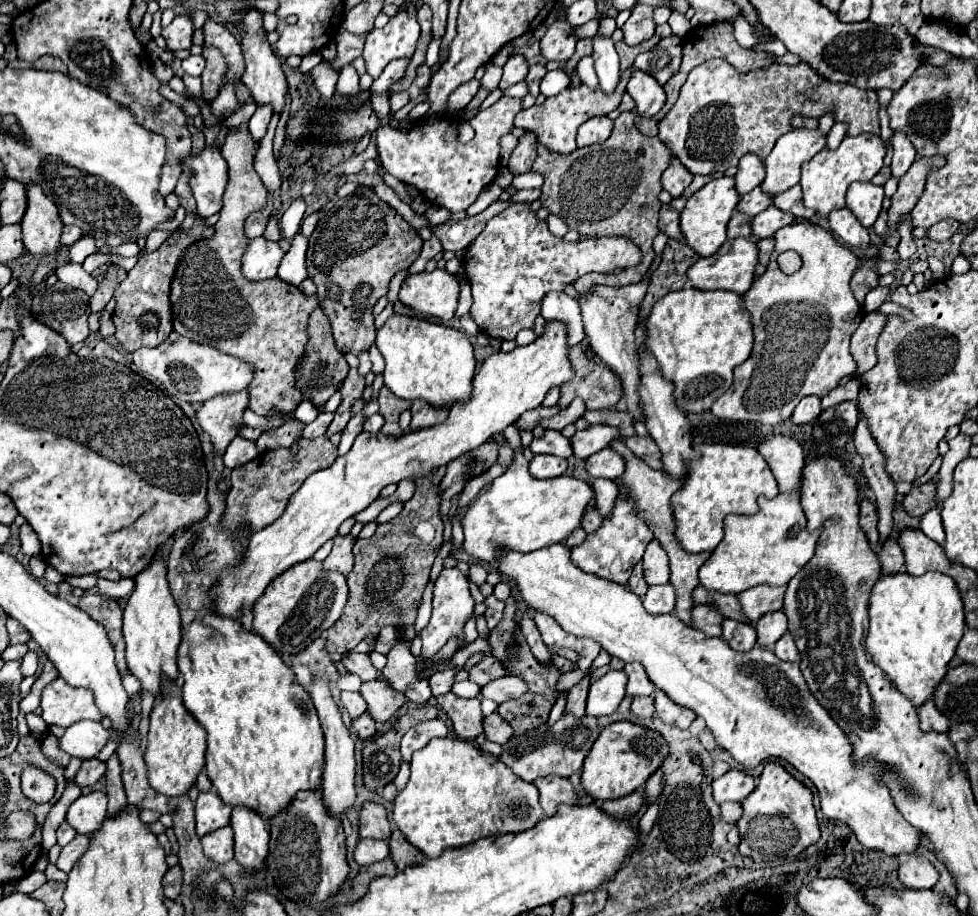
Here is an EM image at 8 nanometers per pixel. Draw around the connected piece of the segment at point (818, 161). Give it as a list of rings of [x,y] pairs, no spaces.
[[[857,135],[845,137],[835,151],[823,149],[811,161],[801,167],[801,189],[805,207],[815,209],[821,217],[829,217],[833,209],[845,207],[845,191],[855,181],[871,181],[875,173],[883,167],[885,143],[879,135]]]

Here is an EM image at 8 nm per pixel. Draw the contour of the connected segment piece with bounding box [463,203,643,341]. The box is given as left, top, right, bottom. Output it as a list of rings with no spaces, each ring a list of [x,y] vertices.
[[[513,203],[499,215],[487,221],[485,229],[477,235],[477,239],[465,249],[463,263],[465,275],[473,291],[473,305],[471,317],[479,325],[479,329],[495,339],[515,339],[521,329],[531,329],[535,317],[539,315],[539,303],[547,291],[563,291],[565,285],[577,281],[581,275],[591,271],[621,271],[621,269],[635,269],[641,263],[641,249],[631,239],[623,235],[611,237],[597,237],[587,241],[563,243],[563,239],[553,237],[547,229],[545,221],[537,221],[535,213],[529,209],[527,203]]]

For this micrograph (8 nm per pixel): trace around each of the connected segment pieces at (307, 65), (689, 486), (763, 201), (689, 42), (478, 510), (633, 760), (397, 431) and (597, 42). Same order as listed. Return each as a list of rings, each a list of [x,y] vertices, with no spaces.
[[[314,51],[313,53],[310,53],[302,58],[298,70],[300,73],[305,74],[311,71],[321,61],[323,61],[321,51]]]
[[[702,443],[695,445],[695,451],[699,457],[693,461],[687,461],[687,475],[683,479],[683,487],[671,497],[671,509],[675,517],[675,537],[681,543],[681,547],[687,553],[700,553],[713,551],[721,543],[721,523],[727,515],[753,515],[759,511],[757,497],[775,497],[777,483],[771,475],[771,469],[767,467],[763,455],[757,449],[751,449],[746,445],[708,445],[715,443]]]
[[[755,187],[753,191],[741,195],[741,199],[739,199],[739,203],[737,203],[737,211],[739,211],[739,213],[745,213],[745,215],[749,215],[749,217],[755,217],[755,215],[759,215],[761,211],[765,211],[765,209],[771,205],[771,201],[773,201],[773,199],[771,199],[767,193],[763,193],[761,187]]]
[[[727,21],[727,23],[713,23],[713,25],[703,25],[703,27],[691,29],[691,31],[685,35],[685,39],[683,39],[683,63],[681,63],[681,69],[679,69],[679,71],[667,81],[667,85],[663,87],[665,93],[667,93],[667,101],[665,101],[665,105],[663,105],[665,111],[669,111],[669,109],[673,107],[675,99],[677,99],[677,95],[679,95],[679,89],[683,87],[689,71],[691,71],[693,67],[697,67],[699,63],[703,63],[703,61],[707,61],[707,59],[713,59],[713,57],[725,59],[725,61],[731,63],[739,73],[747,73],[747,71],[751,71],[751,69],[769,67],[769,65],[773,63],[773,57],[775,57],[775,55],[767,55],[767,53],[763,53],[763,51],[761,51],[761,53],[755,53],[755,51],[751,51],[751,49],[743,49],[743,47],[735,41],[735,37],[733,37],[733,25],[731,25],[729,21]]]
[[[507,426],[503,434],[514,450],[513,463],[501,477],[493,479],[493,485],[487,493],[473,501],[471,509],[463,519],[465,551],[483,563],[495,561],[501,547],[519,553],[529,553],[561,543],[581,525],[581,519],[587,513],[595,495],[589,483],[575,477],[531,477],[527,471],[527,461],[523,459],[521,437],[516,426]]]
[[[613,723],[605,727],[597,739],[597,743],[591,747],[583,771],[581,771],[581,785],[595,801],[607,801],[625,797],[631,791],[639,789],[649,775],[661,765],[665,755],[669,753],[669,747],[661,735],[657,735],[651,729],[633,725],[633,723]]]
[[[383,387],[379,391],[379,413],[385,417],[385,425],[383,425],[383,433],[385,435],[399,437],[404,431],[399,425],[399,415],[411,407],[411,403],[403,403],[403,399],[395,399],[395,395],[391,395],[391,391],[387,391],[387,387]]]
[[[593,39],[593,59],[595,59],[597,77],[599,77],[599,87],[607,95],[615,93],[619,77],[621,77],[615,43],[611,39]]]

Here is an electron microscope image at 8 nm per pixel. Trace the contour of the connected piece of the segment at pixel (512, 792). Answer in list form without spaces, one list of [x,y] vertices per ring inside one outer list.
[[[431,739],[411,757],[409,783],[395,797],[395,825],[411,845],[437,859],[447,849],[459,849],[479,837],[519,833],[543,817],[533,783],[519,779],[499,757],[479,751],[461,739]]]

